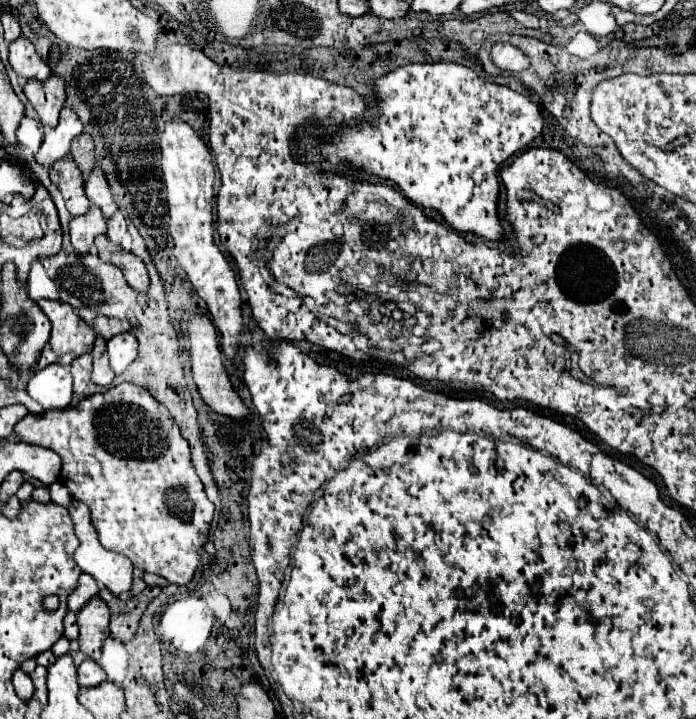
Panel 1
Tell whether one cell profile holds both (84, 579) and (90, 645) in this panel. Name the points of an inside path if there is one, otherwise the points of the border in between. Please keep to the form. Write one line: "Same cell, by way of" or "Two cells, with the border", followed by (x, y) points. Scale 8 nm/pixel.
Two cells, with the border (76, 614), (84, 607), (84, 604), (90, 598), (93, 598), (96, 594), (98, 594)

